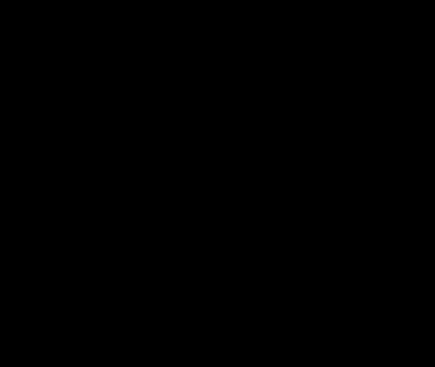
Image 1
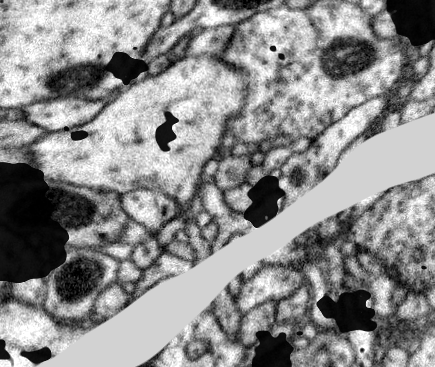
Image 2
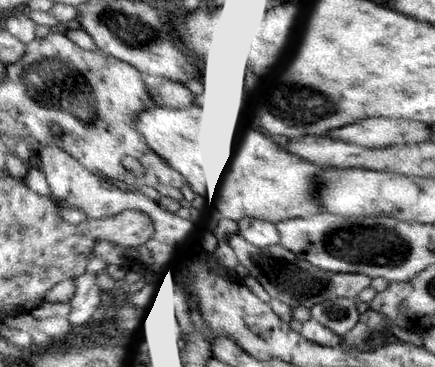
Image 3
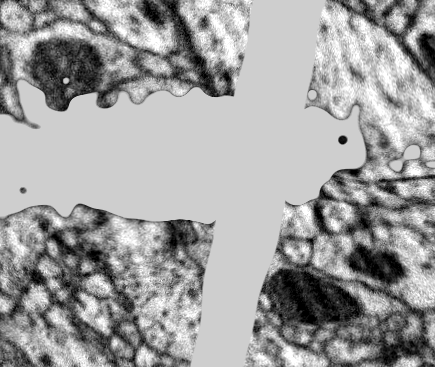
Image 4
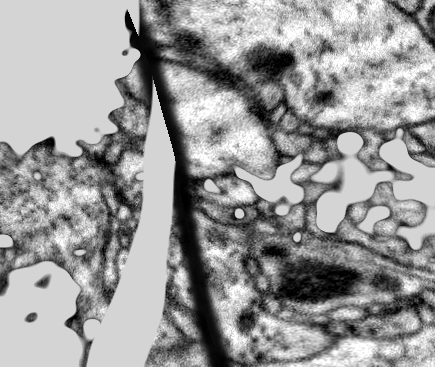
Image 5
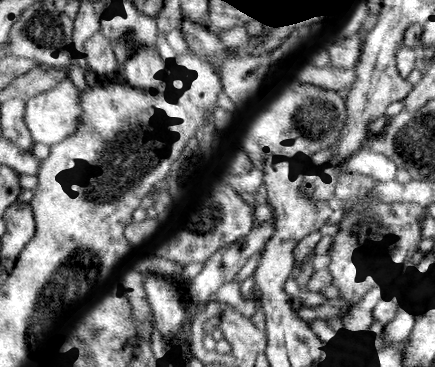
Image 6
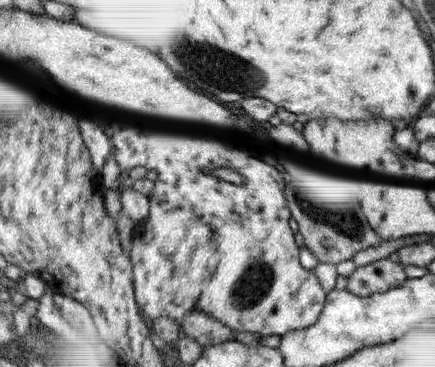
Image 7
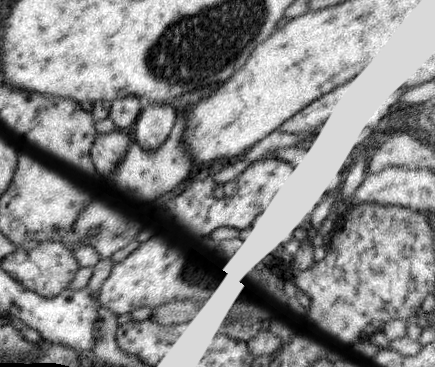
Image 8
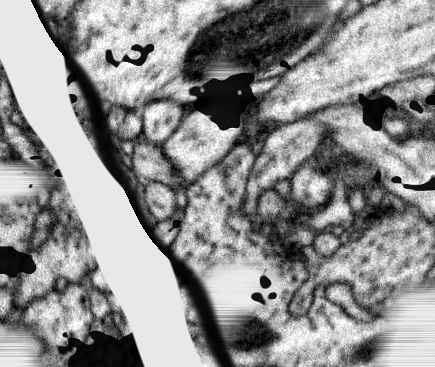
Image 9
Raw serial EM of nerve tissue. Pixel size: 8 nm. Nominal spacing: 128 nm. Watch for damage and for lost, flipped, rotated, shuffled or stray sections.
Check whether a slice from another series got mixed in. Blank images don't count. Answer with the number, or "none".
6

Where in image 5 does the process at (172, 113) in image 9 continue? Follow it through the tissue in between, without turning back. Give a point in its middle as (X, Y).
(230, 191)

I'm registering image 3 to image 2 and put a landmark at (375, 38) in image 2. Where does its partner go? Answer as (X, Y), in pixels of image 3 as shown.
(35, 65)

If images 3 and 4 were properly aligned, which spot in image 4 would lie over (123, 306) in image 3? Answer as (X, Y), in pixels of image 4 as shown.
(84, 294)

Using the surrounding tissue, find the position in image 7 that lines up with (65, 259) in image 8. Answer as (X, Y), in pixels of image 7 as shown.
(361, 268)

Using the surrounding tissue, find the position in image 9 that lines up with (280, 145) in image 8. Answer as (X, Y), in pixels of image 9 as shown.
(315, 140)

